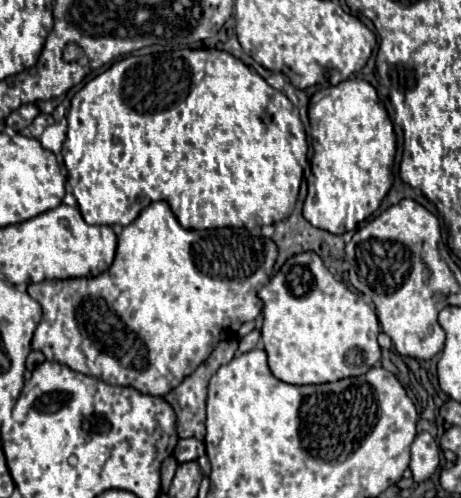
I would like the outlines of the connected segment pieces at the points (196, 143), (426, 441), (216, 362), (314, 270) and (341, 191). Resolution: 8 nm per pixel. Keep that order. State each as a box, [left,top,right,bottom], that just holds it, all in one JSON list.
[[62,50,308,230],[410,432,440,482],[166,340,236,440],[258,252,380,384],[303,80,396,234]]

